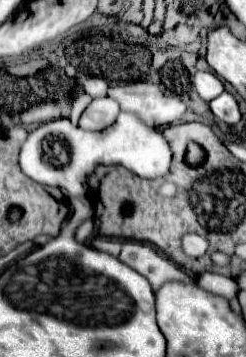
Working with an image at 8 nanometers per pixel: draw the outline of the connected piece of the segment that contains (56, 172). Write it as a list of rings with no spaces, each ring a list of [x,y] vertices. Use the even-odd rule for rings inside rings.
[[[120,113],[118,121],[114,125],[110,125],[108,129],[98,131],[98,133],[84,131],[78,125],[74,125],[70,119],[50,121],[50,123],[40,125],[38,129],[34,129],[28,135],[28,139],[20,151],[22,171],[30,179],[34,179],[36,183],[62,189],[62,193],[66,197],[84,195],[86,193],[86,181],[96,171],[98,165],[124,165],[126,169],[130,169],[138,177],[158,179],[170,171],[170,161],[172,161],[172,149],[170,149],[170,143],[166,141],[166,137],[162,135],[162,131],[158,127],[146,125],[134,113]],[[48,137],[62,137],[64,141],[68,141],[70,161],[66,165],[58,167],[58,165],[44,161],[44,141]]]

